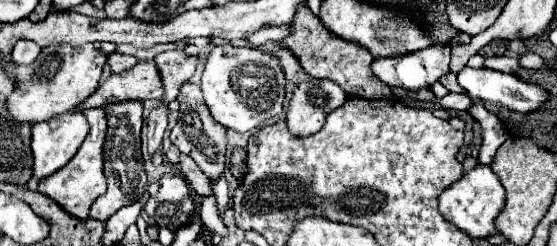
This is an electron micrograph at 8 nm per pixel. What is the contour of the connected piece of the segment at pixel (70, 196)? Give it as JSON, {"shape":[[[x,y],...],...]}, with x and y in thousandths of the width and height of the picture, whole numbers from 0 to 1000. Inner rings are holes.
{"shape":[[[156,439],[156,447],[149,447],[149,472],[156,480],[163,528],[160,528],[153,577],[145,585],[142,618],[135,626],[131,650],[124,650],[124,667],[117,667],[117,683],[99,699],[95,715],[77,724],[70,740],[66,772],[74,772],[74,789],[81,789],[92,813],[99,813],[102,829],[110,829],[127,878],[153,894],[160,878],[163,829],[192,772],[192,732],[185,715],[185,610],[181,610],[185,577],[189,577],[189,537],[192,537],[192,488],[189,488],[185,439]]]}

